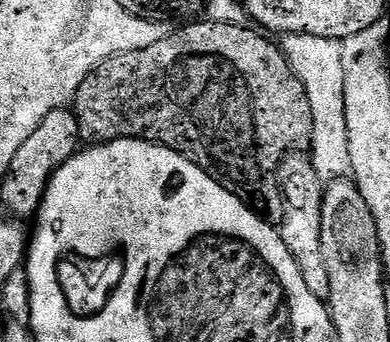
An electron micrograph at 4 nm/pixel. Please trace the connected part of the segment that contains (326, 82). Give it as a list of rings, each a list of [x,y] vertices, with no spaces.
[[[296,32],[281,37],[280,47],[296,78],[304,82],[308,106],[312,106],[312,134],[308,155],[323,181],[333,182],[350,172],[348,118],[344,114],[344,50],[341,40],[316,38]]]

